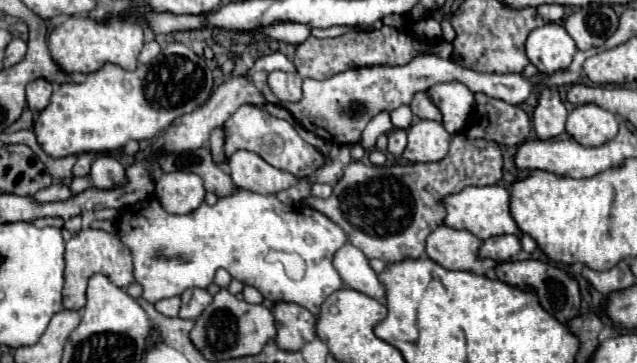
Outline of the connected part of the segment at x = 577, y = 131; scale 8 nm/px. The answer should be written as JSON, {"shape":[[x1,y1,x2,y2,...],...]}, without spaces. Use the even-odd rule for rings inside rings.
{"shape":[[582,104,570,112,566,132,582,146,602,146,618,134,618,118,596,104]]}

